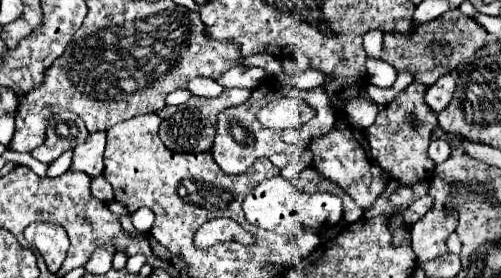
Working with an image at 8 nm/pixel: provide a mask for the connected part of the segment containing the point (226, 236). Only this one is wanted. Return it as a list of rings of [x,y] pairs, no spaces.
[[[226,217],[204,223],[194,235],[194,245],[198,249],[208,249],[222,241],[240,241],[244,245],[252,245],[256,239],[240,223],[236,223],[234,219],[226,219]]]

